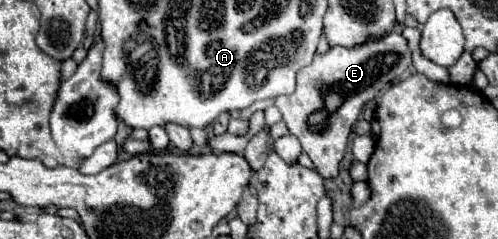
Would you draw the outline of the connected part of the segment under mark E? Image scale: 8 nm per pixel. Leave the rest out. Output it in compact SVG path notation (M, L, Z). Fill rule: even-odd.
M390 32L376 42L366 42L356 48L334 46L322 56L316 54L312 64L298 72L294 94L274 98L290 134L300 140L302 150L310 156L322 178L338 176L352 124L358 120L364 104L372 100L382 86L398 78L410 64L412 52L408 40L398 32Z

